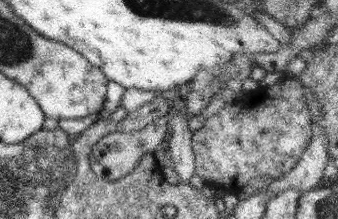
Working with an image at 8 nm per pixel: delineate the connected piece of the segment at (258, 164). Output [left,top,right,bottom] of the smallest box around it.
[191,76,313,195]

